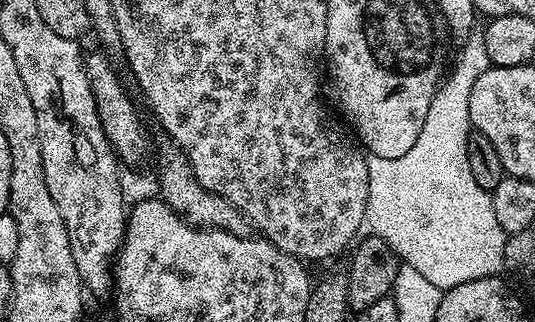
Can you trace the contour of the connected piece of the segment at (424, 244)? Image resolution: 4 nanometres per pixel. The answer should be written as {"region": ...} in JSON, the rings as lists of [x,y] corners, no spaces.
{"region":[[[476,29],[460,46],[464,47],[455,59],[455,68],[452,69],[451,76],[448,79],[446,76],[435,90],[429,113],[425,113],[425,125],[421,125],[421,137],[417,137],[413,149],[409,149],[409,153],[402,157],[367,155],[369,197],[365,223],[368,228],[371,226],[370,234],[386,241],[404,264],[417,269],[421,276],[442,289],[465,285],[465,281],[489,279],[504,270],[507,235],[501,225],[497,225],[490,191],[477,185],[477,180],[469,169],[467,152],[467,137],[473,131],[469,117],[469,93],[473,93],[477,77],[481,77],[481,73],[492,66],[489,53],[485,53],[483,36],[484,32]]]}

